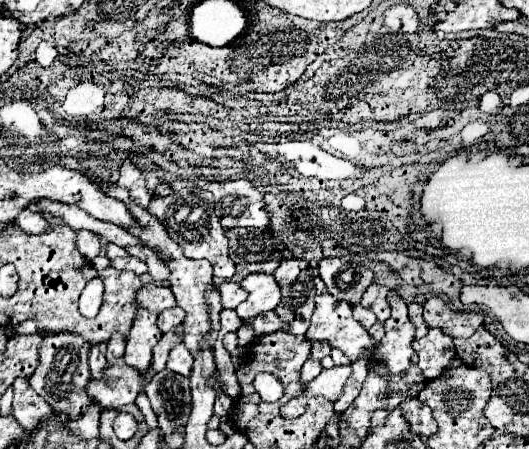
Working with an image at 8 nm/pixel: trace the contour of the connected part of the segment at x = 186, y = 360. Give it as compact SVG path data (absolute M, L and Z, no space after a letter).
M183 344L175 346L169 354L169 360L167 360L167 368L181 374L181 376L189 376L191 374L191 368L193 368L193 356L191 352L187 352L187 348Z

